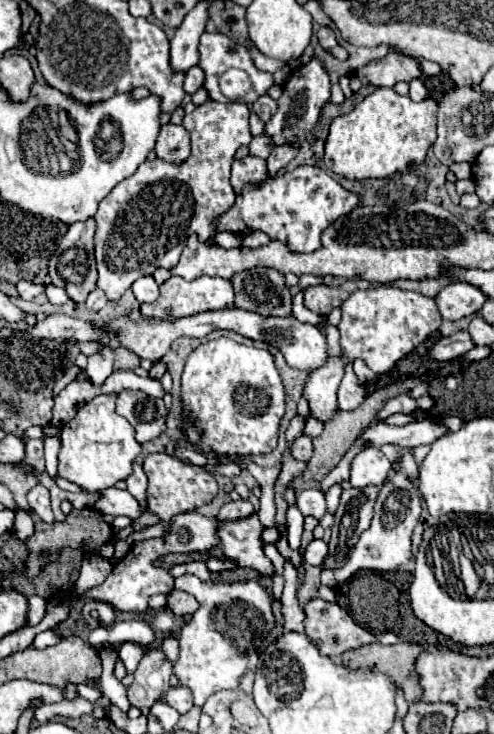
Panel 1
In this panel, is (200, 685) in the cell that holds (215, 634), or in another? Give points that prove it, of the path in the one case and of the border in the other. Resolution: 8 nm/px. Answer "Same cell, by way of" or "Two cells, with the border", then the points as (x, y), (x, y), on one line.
Same cell, by way of (216, 660)

